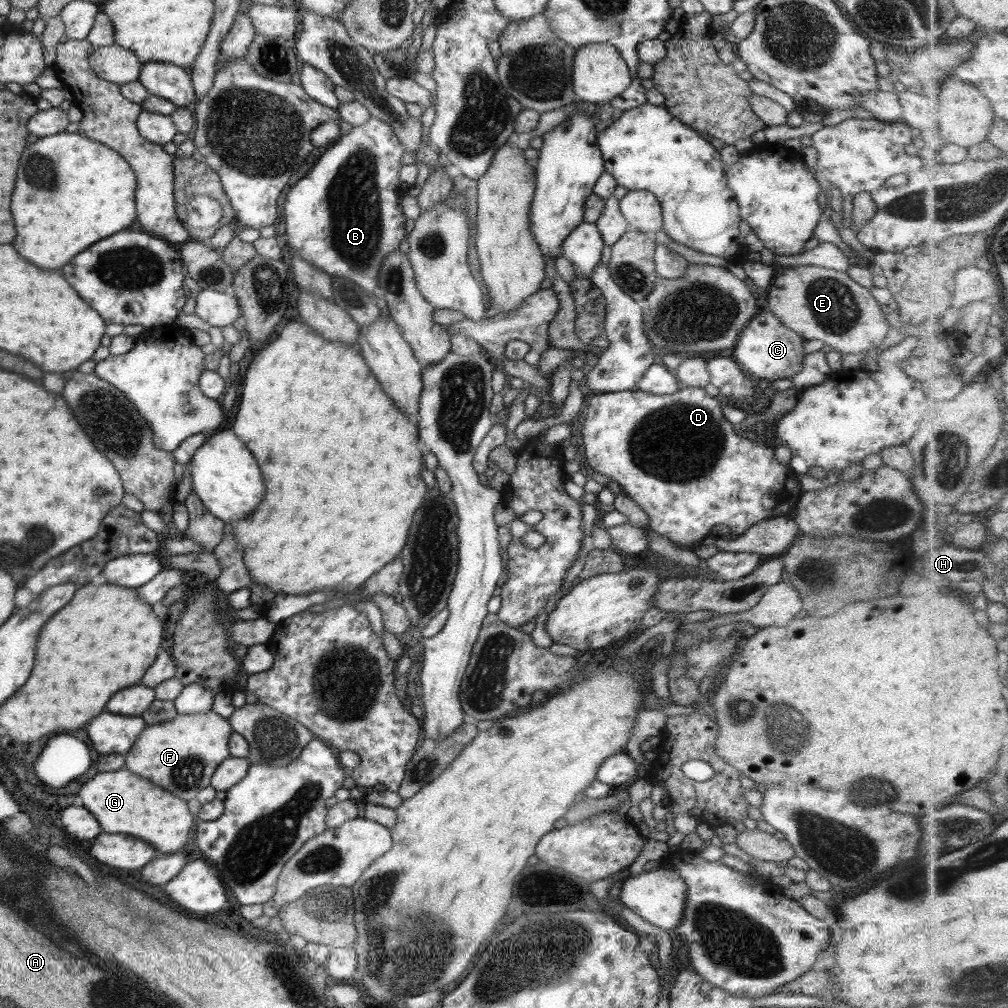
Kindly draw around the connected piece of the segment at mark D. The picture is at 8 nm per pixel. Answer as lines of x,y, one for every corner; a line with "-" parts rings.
682,386
672,395
640,390
594,394
588,397
588,413
582,424
586,470
618,482
622,491
646,512
648,528
690,550
703,544
711,530
724,524
734,534
744,534
758,521
788,515
803,493
797,475
775,457
774,449
740,437
724,418
722,400
708,396
704,388

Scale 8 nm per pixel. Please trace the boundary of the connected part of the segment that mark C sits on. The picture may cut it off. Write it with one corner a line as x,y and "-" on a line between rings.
766,308
761,313
752,317
748,326
742,329
737,344
732,349
731,357
744,371
758,378
774,381
780,378
790,379
802,371
805,360
804,342
802,336
794,330
784,326
770,309

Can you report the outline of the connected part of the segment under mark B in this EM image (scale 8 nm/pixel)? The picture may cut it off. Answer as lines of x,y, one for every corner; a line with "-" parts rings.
370,116
361,126
340,136
286,195
284,222
288,246
312,266
324,270
331,278
346,278
366,290
366,294
382,297
378,286
378,274
386,256
399,248
410,221
400,205
399,188
401,158
404,155
402,142
394,136
391,127
382,120

